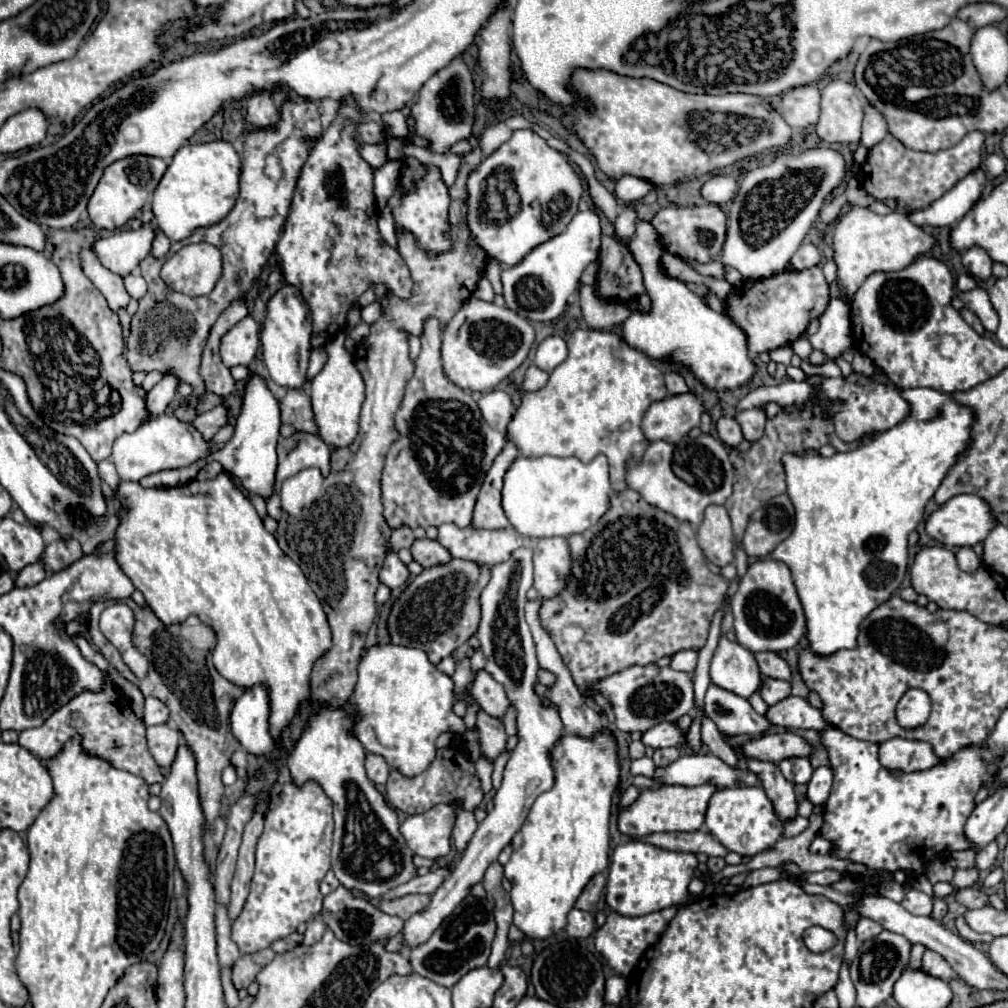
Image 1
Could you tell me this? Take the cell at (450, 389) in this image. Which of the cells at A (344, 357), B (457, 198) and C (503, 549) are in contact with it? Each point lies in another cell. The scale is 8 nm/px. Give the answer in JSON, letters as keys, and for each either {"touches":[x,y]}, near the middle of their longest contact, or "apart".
{"A":"apart","B":{"touches":[398,408]},"C":{"touches":[454,525]}}

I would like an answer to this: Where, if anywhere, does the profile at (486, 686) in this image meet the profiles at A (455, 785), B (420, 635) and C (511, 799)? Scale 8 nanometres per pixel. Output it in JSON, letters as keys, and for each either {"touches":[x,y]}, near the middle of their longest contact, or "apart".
{"A":"apart","B":"apart","C":{"touches":[500,683]}}

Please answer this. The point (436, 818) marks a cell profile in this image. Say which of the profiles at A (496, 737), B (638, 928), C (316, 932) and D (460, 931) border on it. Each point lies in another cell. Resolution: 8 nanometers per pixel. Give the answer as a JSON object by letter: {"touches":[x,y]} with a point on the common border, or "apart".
{"A":"apart","B":"apart","C":"apart","D":"apart"}

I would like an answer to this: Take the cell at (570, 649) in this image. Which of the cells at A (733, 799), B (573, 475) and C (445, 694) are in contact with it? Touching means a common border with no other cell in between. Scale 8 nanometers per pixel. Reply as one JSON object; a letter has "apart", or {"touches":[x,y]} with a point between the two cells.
{"A":"apart","B":{"touches":[593,523]},"C":"apart"}

